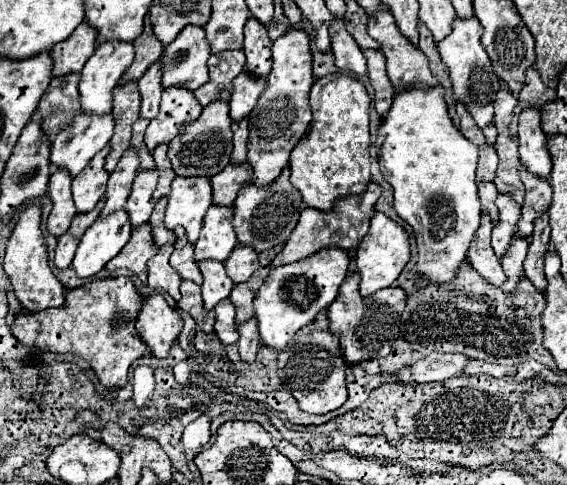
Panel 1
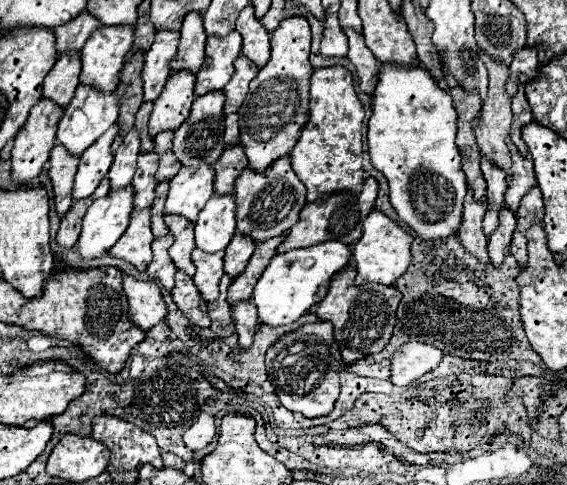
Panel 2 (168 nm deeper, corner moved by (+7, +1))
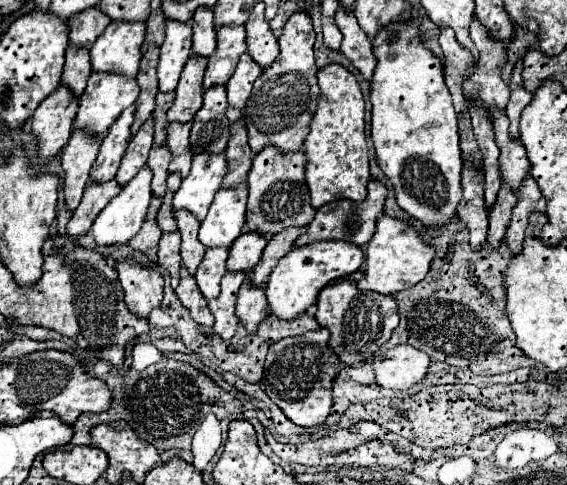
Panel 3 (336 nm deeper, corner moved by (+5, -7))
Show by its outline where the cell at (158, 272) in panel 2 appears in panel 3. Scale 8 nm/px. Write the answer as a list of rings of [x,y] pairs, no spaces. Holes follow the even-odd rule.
[[[166,232],[158,244],[158,264],[168,268],[172,276],[172,288],[180,282],[180,232]]]

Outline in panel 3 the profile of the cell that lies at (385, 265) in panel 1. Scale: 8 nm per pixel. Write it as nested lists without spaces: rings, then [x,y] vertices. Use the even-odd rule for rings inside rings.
[[[384,214],[378,218],[376,234],[366,246],[364,278],[358,282],[358,288],[394,296],[394,294],[422,282],[422,278],[430,270],[432,258],[434,258],[434,248],[426,240],[422,240],[422,236],[418,234],[418,230],[412,224]]]

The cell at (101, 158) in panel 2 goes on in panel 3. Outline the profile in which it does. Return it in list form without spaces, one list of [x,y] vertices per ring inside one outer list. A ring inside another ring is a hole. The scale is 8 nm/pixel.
[[[136,104],[126,108],[126,112],[122,112],[122,116],[110,126],[110,130],[98,150],[98,158],[92,166],[90,180],[106,182],[116,176],[120,160],[124,158],[126,146],[130,140],[130,126],[134,122],[134,112],[136,112]]]

